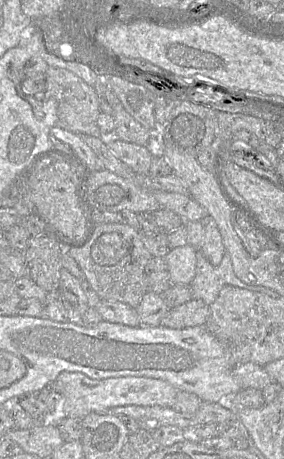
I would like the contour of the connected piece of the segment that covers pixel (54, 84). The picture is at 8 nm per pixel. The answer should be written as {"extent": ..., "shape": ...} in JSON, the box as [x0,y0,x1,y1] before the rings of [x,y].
{"extent":[44,66,101,136],"shape":[[[51,66],[47,68],[44,79],[44,95],[45,98],[57,100],[57,122],[55,126],[78,134],[100,136],[97,117],[101,110],[93,87],[66,69]]]}

